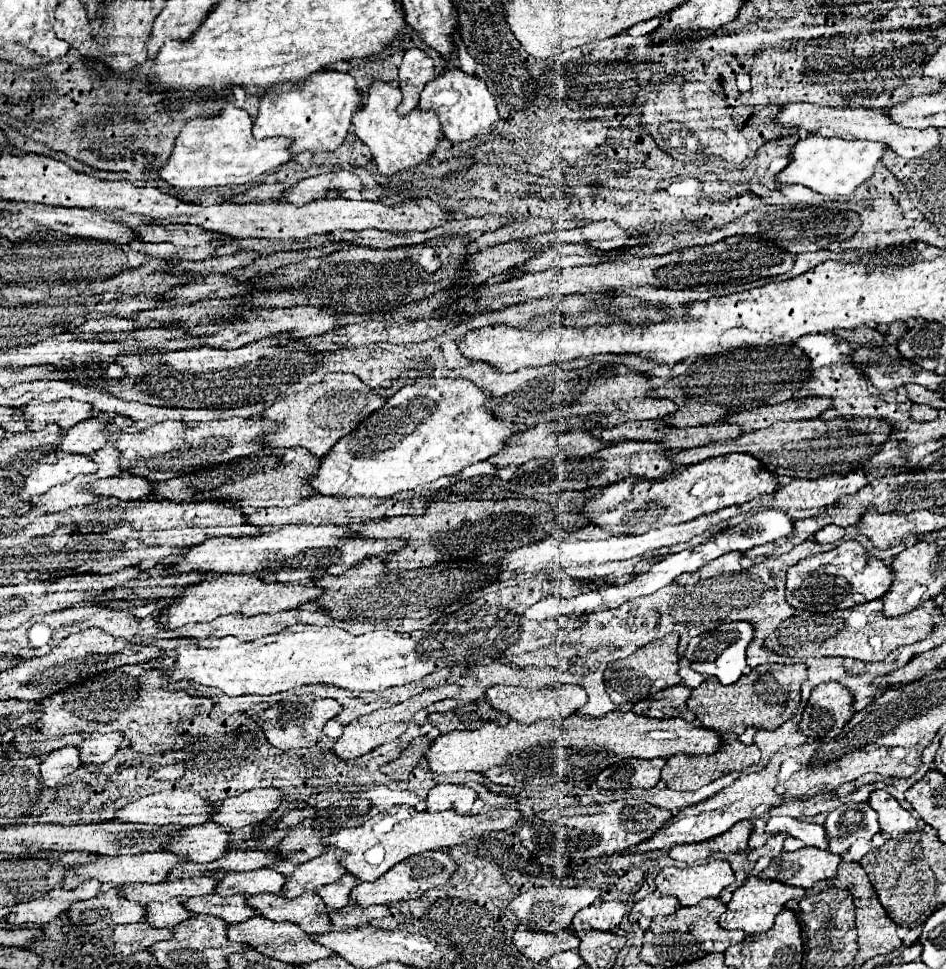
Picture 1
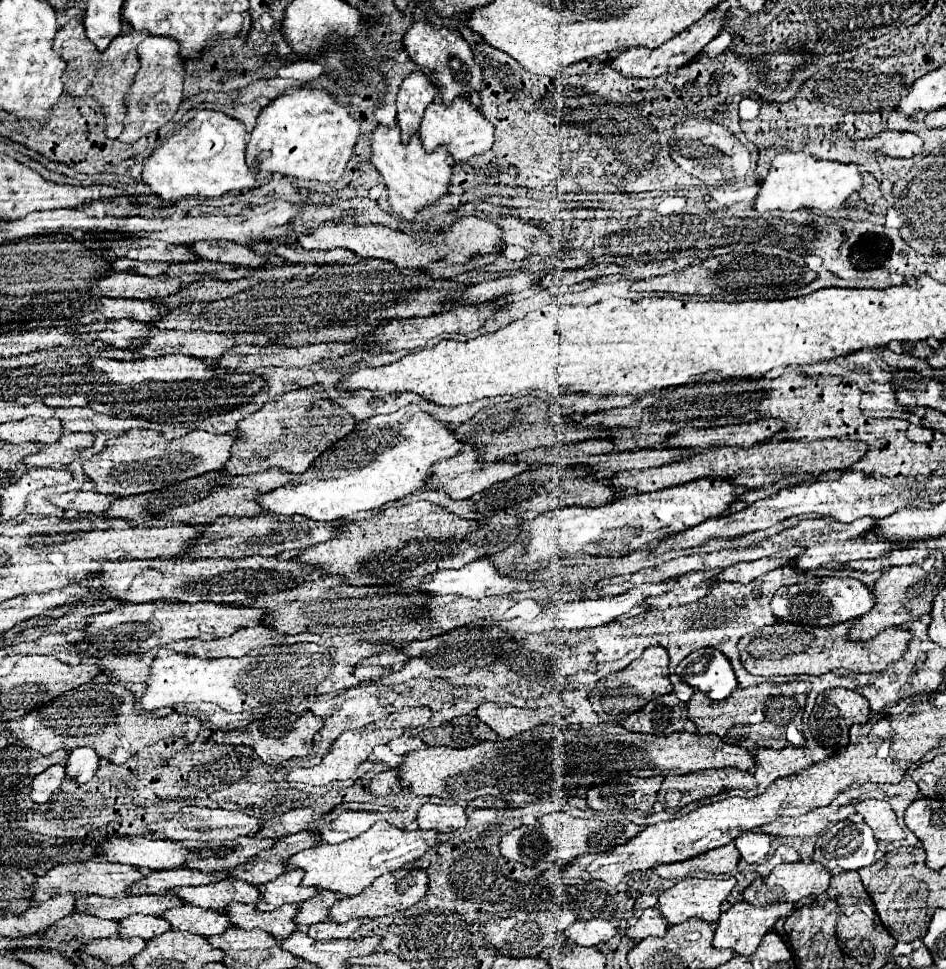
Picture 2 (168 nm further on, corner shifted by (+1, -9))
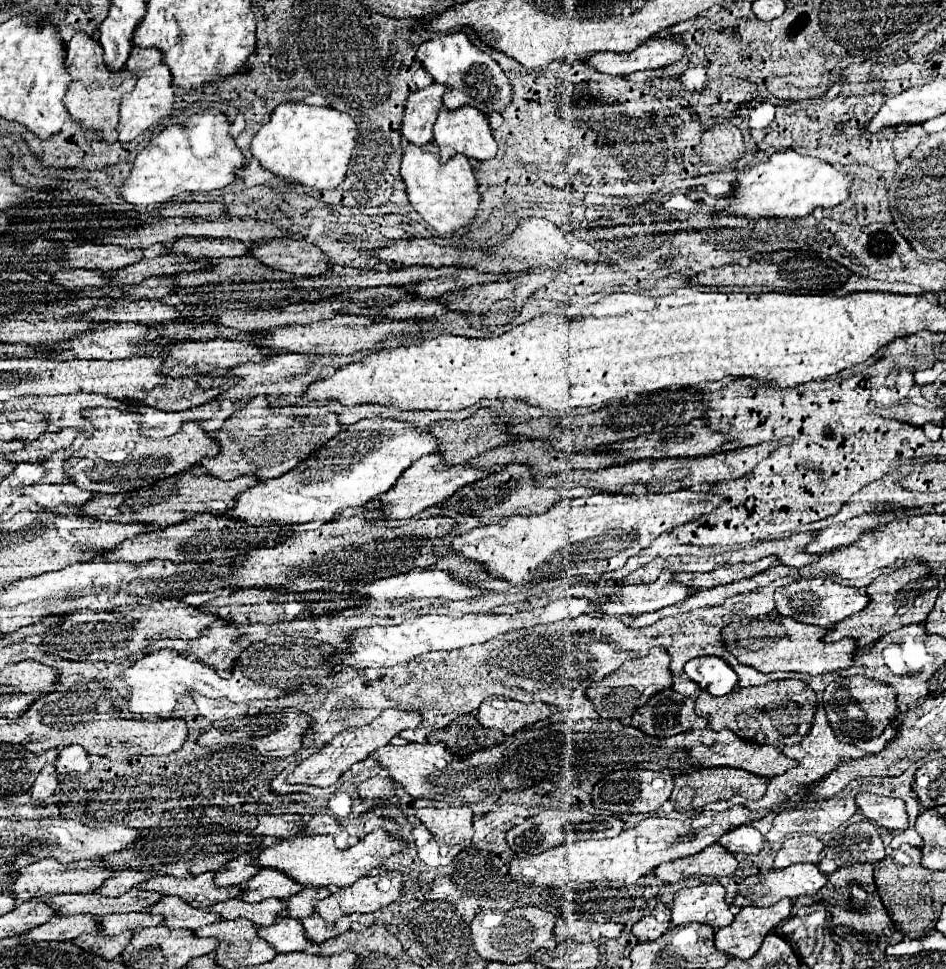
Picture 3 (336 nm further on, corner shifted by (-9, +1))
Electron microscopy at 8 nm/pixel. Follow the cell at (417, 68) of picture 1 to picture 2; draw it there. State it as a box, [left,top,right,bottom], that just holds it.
[397,73,435,141]

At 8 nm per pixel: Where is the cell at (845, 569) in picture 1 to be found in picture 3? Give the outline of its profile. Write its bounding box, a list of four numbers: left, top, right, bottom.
[775,577,869,627]

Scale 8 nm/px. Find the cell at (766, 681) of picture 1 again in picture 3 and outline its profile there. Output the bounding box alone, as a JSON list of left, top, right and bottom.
[695,679,817,747]

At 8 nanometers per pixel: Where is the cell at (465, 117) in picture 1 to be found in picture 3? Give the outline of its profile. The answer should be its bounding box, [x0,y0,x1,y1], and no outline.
[433,105,497,161]

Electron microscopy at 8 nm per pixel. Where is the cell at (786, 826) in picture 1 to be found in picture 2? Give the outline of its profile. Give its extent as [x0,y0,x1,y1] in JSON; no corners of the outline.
[735,831,773,863]

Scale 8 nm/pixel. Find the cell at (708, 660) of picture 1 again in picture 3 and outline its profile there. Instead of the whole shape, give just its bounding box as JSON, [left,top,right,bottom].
[685,657,737,697]

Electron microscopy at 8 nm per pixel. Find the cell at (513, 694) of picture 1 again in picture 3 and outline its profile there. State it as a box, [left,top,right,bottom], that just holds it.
[477,697,539,735]

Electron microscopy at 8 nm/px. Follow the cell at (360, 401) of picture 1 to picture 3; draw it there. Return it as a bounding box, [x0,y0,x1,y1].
[201,407,345,479]

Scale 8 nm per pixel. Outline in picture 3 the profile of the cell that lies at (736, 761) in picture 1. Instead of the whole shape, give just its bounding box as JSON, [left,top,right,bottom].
[671,767,767,811]

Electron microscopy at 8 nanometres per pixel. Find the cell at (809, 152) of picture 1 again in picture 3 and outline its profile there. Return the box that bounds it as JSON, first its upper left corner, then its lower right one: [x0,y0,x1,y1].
[719,151,853,217]

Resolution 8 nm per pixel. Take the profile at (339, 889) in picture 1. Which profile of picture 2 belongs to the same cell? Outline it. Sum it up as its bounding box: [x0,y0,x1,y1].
[293,891,337,927]

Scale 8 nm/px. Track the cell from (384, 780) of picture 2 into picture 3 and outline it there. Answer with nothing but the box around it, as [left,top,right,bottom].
[358,777,395,799]

